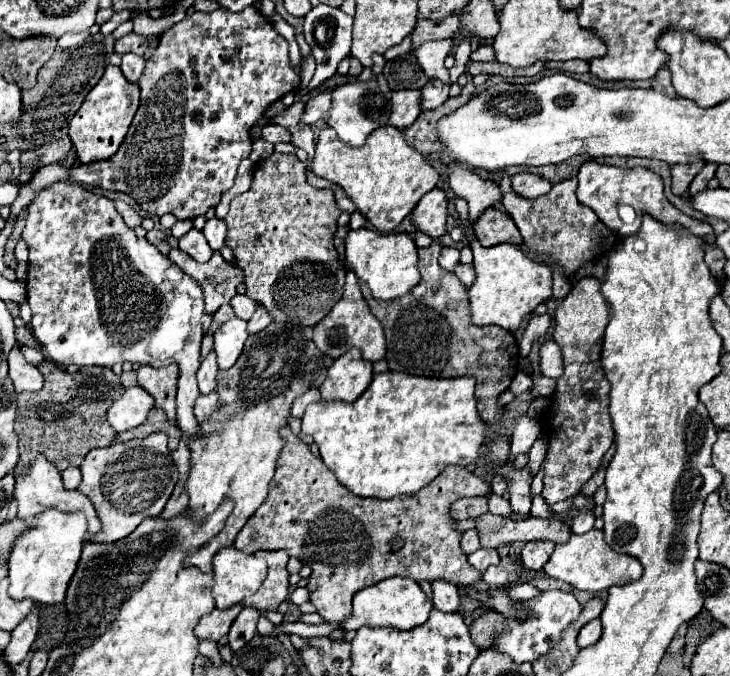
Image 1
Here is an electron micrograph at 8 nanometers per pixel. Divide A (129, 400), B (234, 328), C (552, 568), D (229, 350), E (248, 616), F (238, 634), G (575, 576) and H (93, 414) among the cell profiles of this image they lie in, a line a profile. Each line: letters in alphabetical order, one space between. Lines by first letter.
A
B D
C G
E F
H

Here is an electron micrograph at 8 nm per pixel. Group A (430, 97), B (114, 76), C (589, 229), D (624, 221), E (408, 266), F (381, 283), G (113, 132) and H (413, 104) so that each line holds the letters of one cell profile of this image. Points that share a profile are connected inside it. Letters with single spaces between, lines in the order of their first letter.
A
B G
C
D
E F
H

